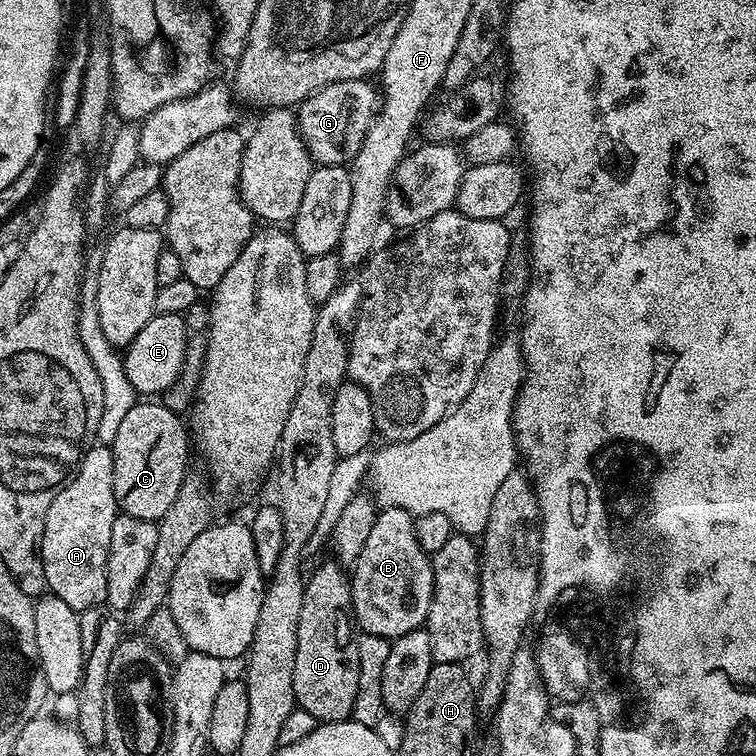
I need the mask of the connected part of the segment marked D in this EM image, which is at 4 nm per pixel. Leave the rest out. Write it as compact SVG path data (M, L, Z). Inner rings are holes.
M318 563L307 577L302 614L298 614L298 646L294 654L296 703L310 710L317 722L349 719L358 694L358 646L354 635L352 582L349 573L339 563L331 563Z

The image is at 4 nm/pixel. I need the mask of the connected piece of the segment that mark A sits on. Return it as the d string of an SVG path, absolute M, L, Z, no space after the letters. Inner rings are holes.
M96 442L84 449L74 475L50 502L40 547L47 591L62 598L77 614L99 608L106 601L110 530L114 530L117 515L112 450L109 445Z

